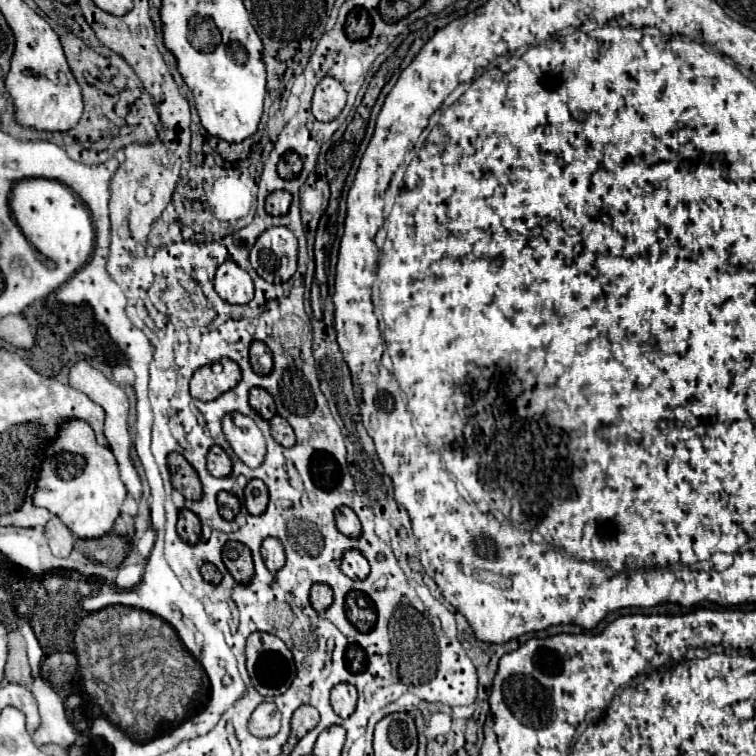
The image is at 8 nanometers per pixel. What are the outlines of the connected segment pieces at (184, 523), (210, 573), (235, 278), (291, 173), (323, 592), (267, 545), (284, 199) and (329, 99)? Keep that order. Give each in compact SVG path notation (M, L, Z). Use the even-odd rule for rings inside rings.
M180 509L178 535L190 545L198 543L198 539L200 539L200 519L198 519L196 513L192 513L188 509Z
M204 563L202 569L200 569L202 577L208 581L208 583L220 583L222 581L222 575L218 573L218 569L212 565L212 563Z
M224 261L216 269L214 289L224 301L234 305L246 305L254 297L252 277L244 269L240 269L234 261Z
M286 151L282 159L278 161L278 173L284 179L294 179L302 171L302 159L296 155L296 151Z
M314 583L310 589L310 603L318 613L324 613L332 605L332 589L324 583Z
M266 537L262 541L262 559L270 571L278 571L284 567L286 557L284 557L284 547L276 537Z
M284 189L272 191L266 199L266 211L270 215L284 215L284 213L288 213L290 201L292 201L292 195L288 191L284 191Z
M324 77L316 85L312 99L312 115L318 121L334 121L346 105L346 91L334 77Z

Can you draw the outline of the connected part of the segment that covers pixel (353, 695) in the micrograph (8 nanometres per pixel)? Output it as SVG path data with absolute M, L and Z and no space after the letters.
M338 683L330 691L330 705L334 713L340 715L342 719L348 719L354 713L356 701L358 701L358 693L356 693L356 687L350 683Z

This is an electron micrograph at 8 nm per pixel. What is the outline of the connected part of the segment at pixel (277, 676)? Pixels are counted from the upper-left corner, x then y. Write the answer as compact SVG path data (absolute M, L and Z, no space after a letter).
M254 631L246 643L248 675L264 697L282 695L296 677L290 649L272 633Z

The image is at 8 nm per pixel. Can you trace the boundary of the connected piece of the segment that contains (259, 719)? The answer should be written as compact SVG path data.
M268 699L260 703L250 717L250 733L256 737L272 737L280 731L280 711Z

